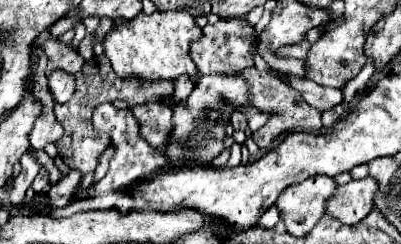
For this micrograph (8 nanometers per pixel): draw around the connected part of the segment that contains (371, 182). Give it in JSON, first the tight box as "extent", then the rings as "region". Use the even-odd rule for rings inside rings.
{"extent":[326,178,378,224],"region":[[[374,178],[350,180],[344,186],[338,186],[338,192],[326,200],[326,214],[342,220],[342,224],[358,224],[370,210],[372,198],[378,190],[378,182]]]}

